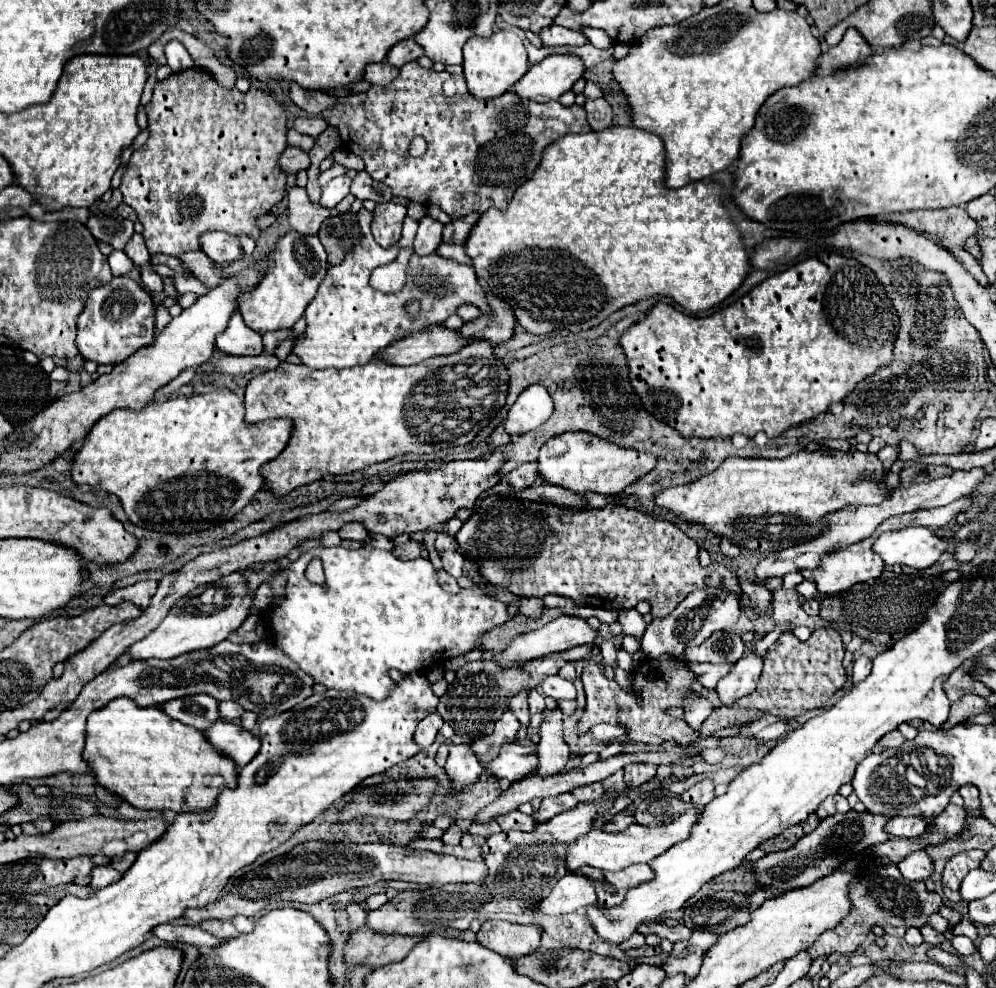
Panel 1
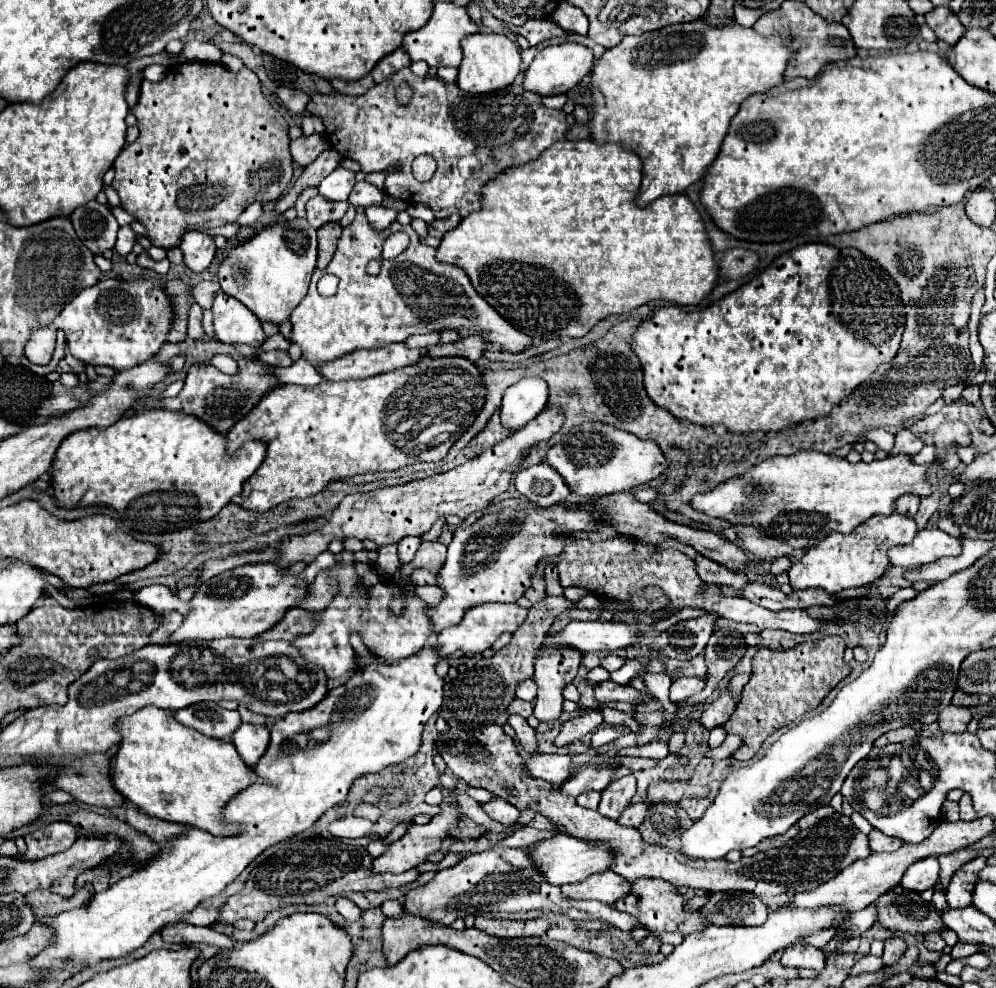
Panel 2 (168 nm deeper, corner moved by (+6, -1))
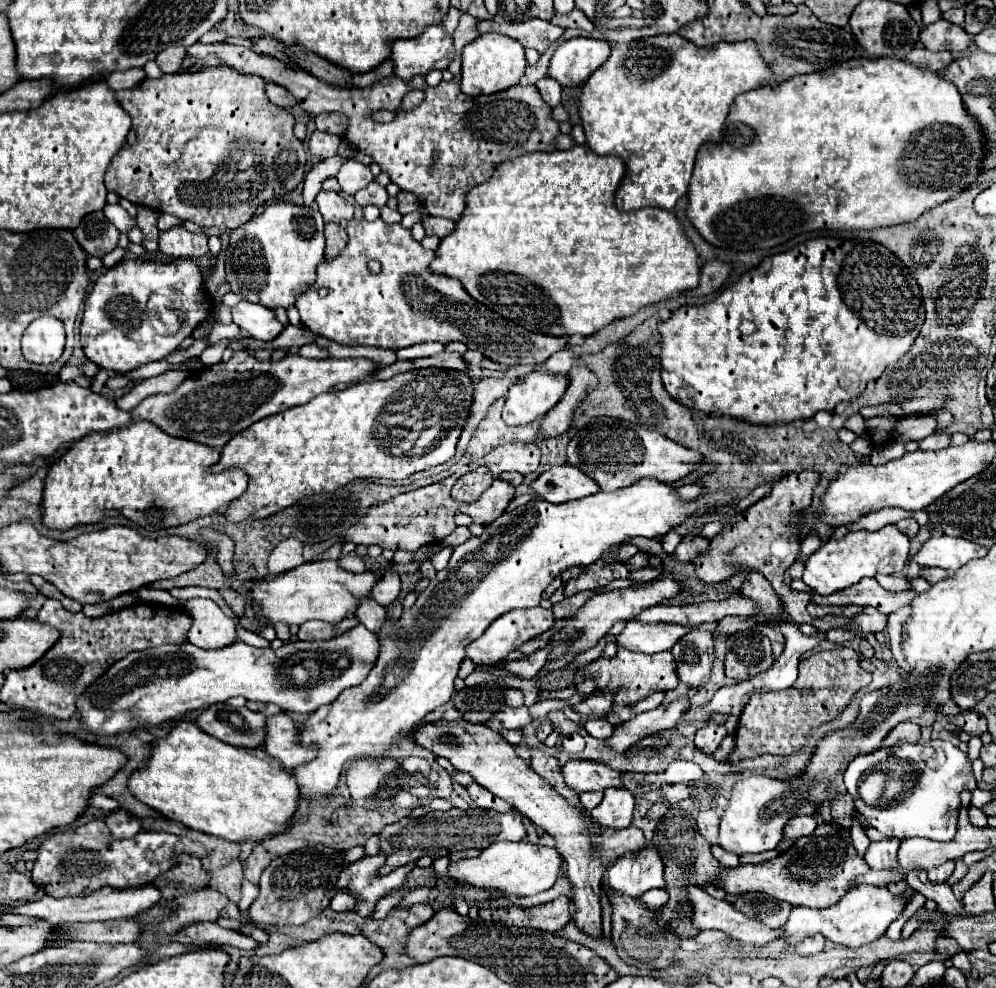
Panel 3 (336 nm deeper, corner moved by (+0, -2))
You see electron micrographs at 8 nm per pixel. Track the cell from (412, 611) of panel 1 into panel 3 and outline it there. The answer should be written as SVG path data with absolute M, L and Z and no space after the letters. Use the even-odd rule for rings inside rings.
M530 608L530 610L512 610L510 614L504 614L502 618L494 620L490 624L490 628L486 630L486 634L482 634L478 640L474 640L466 652L468 652L468 658L474 662L474 664L484 664L484 666L496 666L500 664L502 660L508 658L510 652L514 652L518 646L522 646L524 642L548 632L554 624L554 614L552 610L546 610L546 608Z

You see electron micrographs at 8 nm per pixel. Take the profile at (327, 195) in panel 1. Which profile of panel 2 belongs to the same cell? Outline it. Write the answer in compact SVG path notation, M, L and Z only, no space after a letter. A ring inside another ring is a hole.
M336 167L328 177L322 179L322 183L318 185L318 191L322 197L330 199L330 201L344 201L348 199L348 193L352 191L354 185L354 173L344 169L344 167Z

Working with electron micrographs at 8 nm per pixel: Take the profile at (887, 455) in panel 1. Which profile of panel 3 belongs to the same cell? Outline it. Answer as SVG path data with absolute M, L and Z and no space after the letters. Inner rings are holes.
M936 432L936 434L930 434L924 440L920 440L920 448L922 450L942 450L942 448L950 446L950 442L952 442L952 436L950 434Z

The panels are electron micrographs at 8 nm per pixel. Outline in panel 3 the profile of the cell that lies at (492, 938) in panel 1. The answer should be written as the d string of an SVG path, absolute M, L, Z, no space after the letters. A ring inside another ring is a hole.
M560 896L552 902L538 904L532 908L508 906L508 908L480 908L482 920L494 920L506 926L520 928L538 928L544 932L558 932L570 922L570 906L572 900L568 896Z

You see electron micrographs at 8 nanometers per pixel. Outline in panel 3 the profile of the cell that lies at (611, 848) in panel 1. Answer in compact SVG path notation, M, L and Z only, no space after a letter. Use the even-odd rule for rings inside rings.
M526 840L520 842L494 842L484 848L476 858L466 858L458 862L450 862L448 880L450 884L466 884L482 890L490 890L490 894L516 894L516 896L532 896L542 890L548 890L560 872L566 872L562 864L562 856L556 854L554 848L534 846Z

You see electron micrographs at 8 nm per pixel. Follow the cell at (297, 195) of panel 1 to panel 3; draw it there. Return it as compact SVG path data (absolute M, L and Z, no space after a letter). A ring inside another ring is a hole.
M322 190L316 196L316 202L320 206L320 214L324 216L324 222L340 222L342 218L350 220L354 216L354 206L348 204L340 194Z

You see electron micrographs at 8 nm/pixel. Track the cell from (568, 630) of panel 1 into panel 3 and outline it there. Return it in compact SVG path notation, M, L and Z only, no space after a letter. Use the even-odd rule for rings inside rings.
M628 622L624 632L616 636L618 646L626 646L628 650L636 652L662 652L672 650L672 646L686 636L692 630L692 626L680 626L680 624L640 624L640 622Z

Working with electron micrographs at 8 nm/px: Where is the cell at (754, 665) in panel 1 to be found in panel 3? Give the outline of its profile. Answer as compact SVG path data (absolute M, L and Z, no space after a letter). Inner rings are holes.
M708 722L708 726L704 726L704 728L700 728L700 730L696 732L694 744L696 744L696 748L698 748L702 754L712 756L712 754L718 750L718 746L720 746L720 742L724 740L726 734L728 734L728 732L726 732L724 726L718 726L718 724Z

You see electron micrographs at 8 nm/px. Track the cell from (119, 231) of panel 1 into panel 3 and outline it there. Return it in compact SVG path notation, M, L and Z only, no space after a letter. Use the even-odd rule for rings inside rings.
M92 212L82 218L80 226L74 230L74 238L90 256L102 258L104 254L112 252L118 244L118 228L106 220L104 212Z

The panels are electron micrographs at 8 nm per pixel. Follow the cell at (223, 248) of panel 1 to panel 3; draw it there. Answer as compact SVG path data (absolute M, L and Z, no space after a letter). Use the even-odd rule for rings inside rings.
M172 226L158 236L158 248L166 256L174 258L202 258L208 254L208 238L192 234L182 226Z

